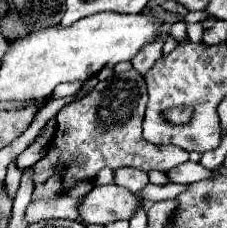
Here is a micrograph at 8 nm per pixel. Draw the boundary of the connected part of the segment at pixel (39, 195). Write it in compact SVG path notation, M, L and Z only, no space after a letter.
M130 69L126 73L114 73L100 81L90 95L62 107L56 115L56 135L46 155L34 163L32 169L32 201L62 197L72 191L80 181L92 181L100 169L136 167L142 171L164 171L188 161L188 153L174 145L152 145L142 137L142 119L148 103L144 77Z

